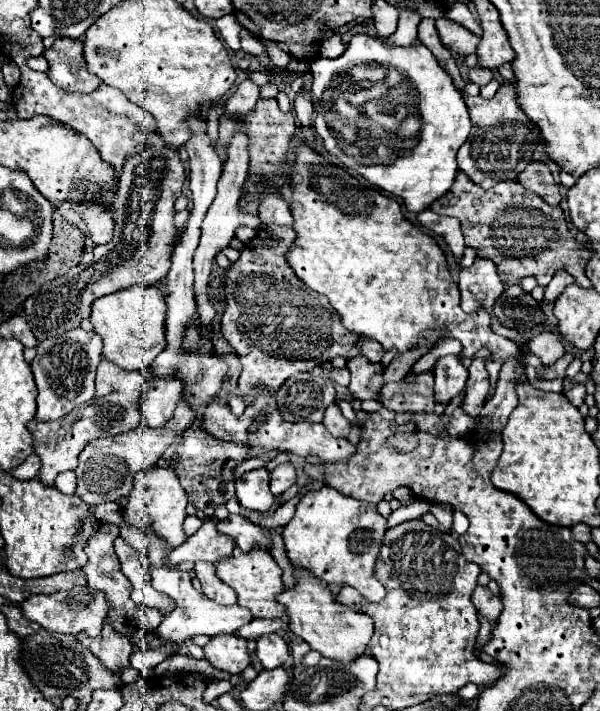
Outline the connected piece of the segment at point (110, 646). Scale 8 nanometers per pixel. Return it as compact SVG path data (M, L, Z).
M106 624L102 628L102 634L96 638L90 638L86 632L80 632L78 640L96 656L100 656L104 666L112 672L118 672L122 666L128 666L130 662L130 654L132 654L130 638L116 632L110 624Z

